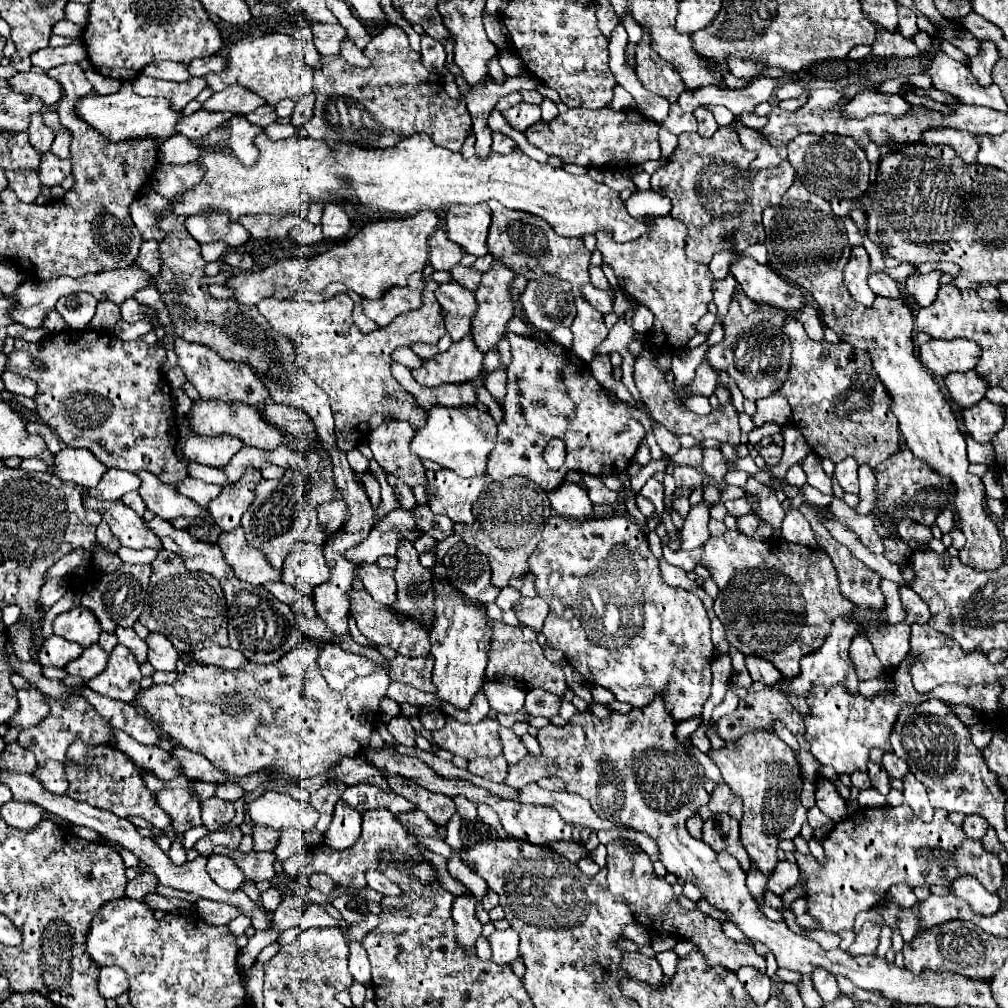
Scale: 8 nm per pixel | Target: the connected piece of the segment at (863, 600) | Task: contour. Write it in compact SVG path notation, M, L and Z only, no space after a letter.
M800 506L800 512L802 512L804 518L810 522L812 530L814 530L814 534L816 534L818 546L832 558L832 564L834 564L834 568L836 568L836 572L838 572L838 580L840 580L840 592L842 592L850 602L854 602L858 608L874 608L874 610L880 610L880 608L884 606L884 594L882 594L882 590L880 590L880 576L878 576L874 570L866 568L864 562L860 562L860 560L848 550L848 546L840 544L840 542L826 530L826 526L824 526L822 520L816 516L816 512L814 512L812 506Z

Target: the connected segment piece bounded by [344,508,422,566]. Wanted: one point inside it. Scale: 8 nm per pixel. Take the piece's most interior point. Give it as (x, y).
(383, 539)

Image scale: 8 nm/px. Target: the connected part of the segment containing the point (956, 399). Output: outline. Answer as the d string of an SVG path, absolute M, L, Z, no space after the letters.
M976 370L954 372L954 374L946 376L944 384L948 388L952 402L958 404L960 408L978 404L986 396L986 390L988 390L988 384L984 384L984 378L978 376Z

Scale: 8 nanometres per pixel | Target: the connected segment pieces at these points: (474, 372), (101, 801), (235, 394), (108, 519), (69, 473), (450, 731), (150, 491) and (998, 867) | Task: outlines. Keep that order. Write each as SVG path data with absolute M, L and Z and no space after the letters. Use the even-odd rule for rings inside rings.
M472 334L454 342L448 352L440 352L434 358L426 360L418 370L412 370L412 376L418 384L434 388L444 384L462 384L474 380L482 372L484 352L472 344Z
M80 738L74 740L66 752L66 778L68 778L68 796L86 802L90 806L110 810L114 815L122 818L137 816L143 818L153 826L164 829L171 824L171 818L158 806L154 794L146 788L140 770L124 756L124 752L112 746L90 746Z
M176 338L174 340L174 352L178 356L178 366L184 370L186 378L196 386L200 396L206 400L222 400L222 402L244 402L244 404L260 404L262 400L268 400L270 394L264 388L260 380L256 380L254 372L248 368L248 364L240 362L228 362L222 360L216 352L212 352L204 344L194 344Z
M92 496L84 498L84 506L92 510L104 510L104 522L110 526L116 538L120 538L122 546L142 550L162 550L160 538L146 526L146 520L140 518L130 506L118 502L100 502Z
M62 448L54 456L52 472L66 482L76 482L84 488L96 486L108 468L82 448Z
M448 718L444 728L444 738L438 740L438 746L452 752L454 756L462 756L466 760L478 756L500 756L500 724L498 720L484 718L476 726L454 726L454 718Z
M142 470L142 472L138 472L138 476L142 478L142 486L140 486L138 494L142 496L146 508L152 510L162 520L168 520L168 522L172 522L176 518L194 520L196 524L190 524L186 530L202 528L202 526L214 526L214 520L208 516L208 510L204 506L186 498L184 494L180 494L170 484L164 484L152 472ZM198 520L204 520L204 524L198 524Z
M906 804L896 808L882 806L872 810L858 810L834 826L830 836L822 842L822 848L824 848L826 864L818 864L812 854L800 854L800 852L794 854L796 854L796 864L802 872L798 884L804 890L806 910L812 918L818 920L816 928L826 932L852 930L856 914L876 906L880 896L884 896L894 884L908 884L912 888L922 884L948 886L952 884L952 880L956 880L956 876L974 876L988 892L998 892L1004 884L1004 866L1000 864L998 854L984 852L980 840L966 838L962 826L952 824L948 812L944 810L936 810L934 820L930 824L922 822Z

